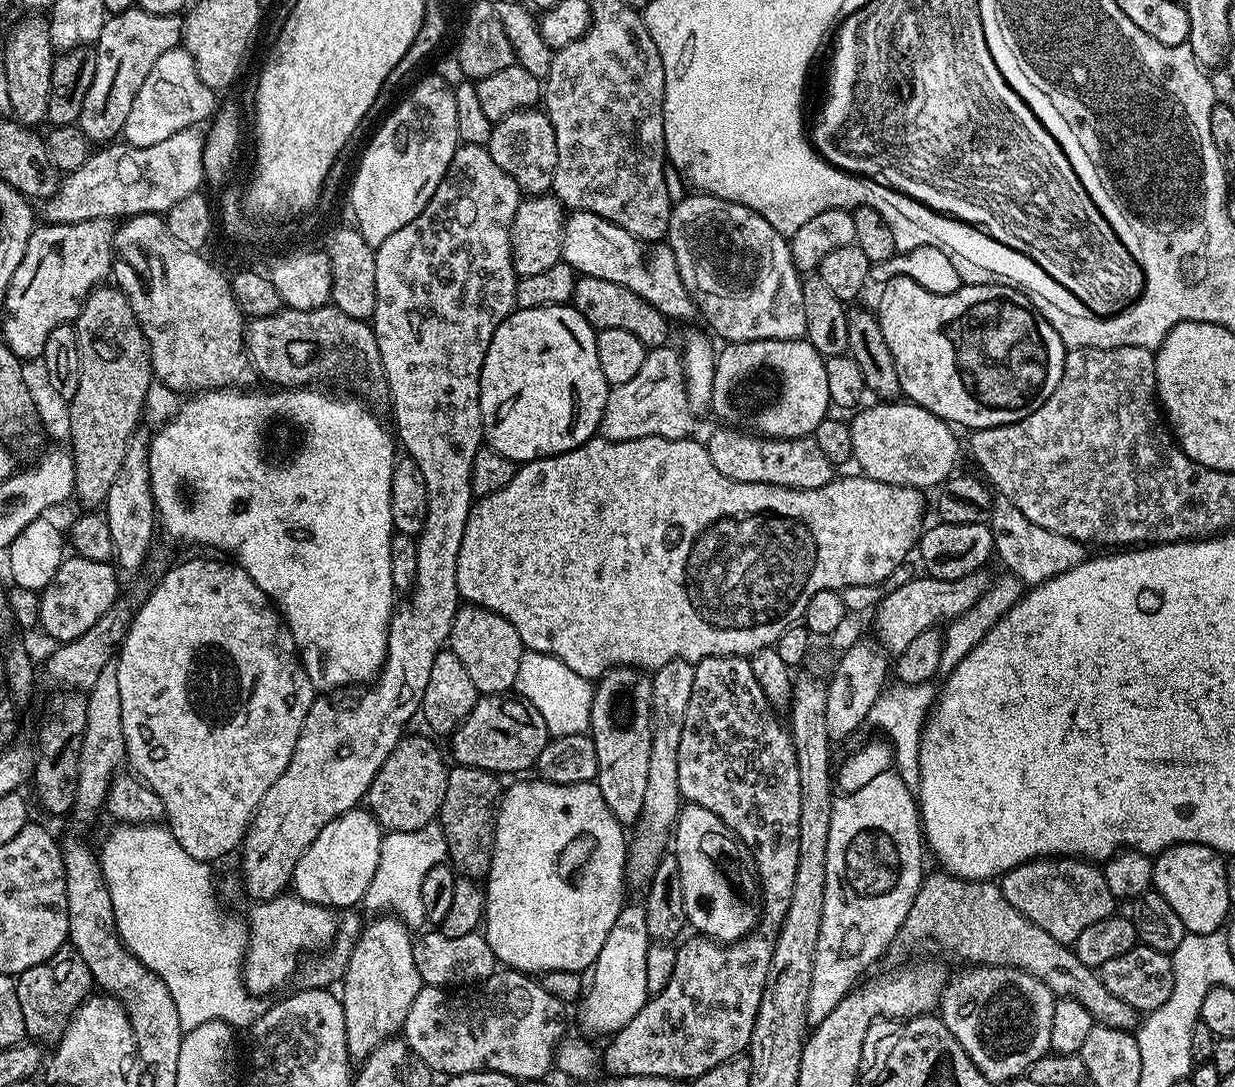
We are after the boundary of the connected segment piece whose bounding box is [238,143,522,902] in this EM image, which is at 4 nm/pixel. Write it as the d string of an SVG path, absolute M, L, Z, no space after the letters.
M461 143L456 149L454 158L450 162L450 166L446 170L438 190L434 190L434 194L430 198L430 202L426 202L422 214L418 214L418 218L414 218L414 222L402 226L402 230L394 230L394 234L390 234L390 238L386 238L386 242L382 242L376 248L376 269L374 270L374 278L376 279L376 310L370 321L372 333L375 334L376 341L378 342L387 391L392 391L392 408L396 411L396 430L400 434L400 440L404 443L405 450L408 451L405 453L416 463L418 470L422 470L422 476L426 478L426 494L428 495L428 518L424 523L424 531L420 533L416 540L418 570L416 571L416 583L414 586L414 597L416 596L416 598L412 602L414 610L410 612L397 611L393 615L388 626L388 654L384 660L382 675L379 677L379 680L381 679L380 685L373 692L366 693L357 702L356 708L350 709L349 712L343 712L342 709L335 708L328 700L313 699L310 710L302 722L300 737L294 746L294 754L290 758L286 770L282 770L278 782L274 782L274 786L270 786L270 790L266 790L266 794L260 799L260 805L256 808L248 825L248 831L244 833L242 847L238 852L238 857L240 856L240 880L244 883L245 894L252 899L252 902L272 900L274 897L281 895L287 889L284 887L287 884L289 887L293 883L296 874L296 863L304 850L318 838L319 831L332 819L337 819L344 812L355 809L367 797L368 788L371 786L374 777L378 774L378 770L405 735L404 723L415 712L417 715L418 698L423 697L426 690L426 682L430 682L430 670L434 667L434 658L445 647L448 636L452 633L452 620L456 617L456 609L462 600L458 590L458 582L456 581L458 550L462 546L462 534L466 534L466 522L472 512L474 503L470 470L474 466L474 454L478 454L478 450L482 447L480 375L482 374L484 359L486 358L486 350L490 346L490 338L494 338L494 330L498 330L500 323L516 308L516 282L518 277L516 271L512 268L510 234L512 233L514 214L518 210L521 199L522 193L520 188L510 178L510 174L506 174L506 170L502 170L502 166L498 166L498 162L494 162L494 158L490 158L487 147L479 144Z

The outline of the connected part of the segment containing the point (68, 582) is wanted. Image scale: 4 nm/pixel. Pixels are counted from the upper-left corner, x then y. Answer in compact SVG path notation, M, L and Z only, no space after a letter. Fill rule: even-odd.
M75 554L64 558L60 569L53 576L51 585L40 592L39 627L45 628L60 644L68 644L86 634L86 630L90 630L90 626L94 626L98 618L102 618L117 603L116 595L120 592L120 584L116 581L115 571L117 572L117 569L109 562L94 562L90 558L82 558Z

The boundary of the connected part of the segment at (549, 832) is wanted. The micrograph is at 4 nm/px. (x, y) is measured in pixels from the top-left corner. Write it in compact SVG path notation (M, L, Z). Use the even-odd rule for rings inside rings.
M520 778L517 784L512 784L509 788L503 789L502 795L498 800L498 807L494 812L494 835L492 837L492 861L490 862L490 870L486 877L486 907L484 910L484 918L482 921L482 932L487 937L488 944L493 948L497 961L501 965L507 966L509 969L525 974L545 974L552 971L574 971L583 973L586 970L591 969L593 964L596 963L596 959L599 956L599 951L602 950L603 943L606 942L607 935L610 934L611 928L615 924L615 920L619 918L620 910L622 907L622 901L620 901L620 892L622 890L622 884L625 885L626 879L624 877L624 865L627 858L628 848L626 845L626 832L619 822L614 818L614 814L610 810L610 806L606 806L606 798L602 798L602 790L594 782L587 784L553 784L551 780L545 780L543 778L535 778L536 780L524 780L528 778Z

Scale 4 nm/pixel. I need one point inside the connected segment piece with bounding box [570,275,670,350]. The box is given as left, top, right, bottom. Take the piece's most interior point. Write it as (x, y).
(606, 305)

